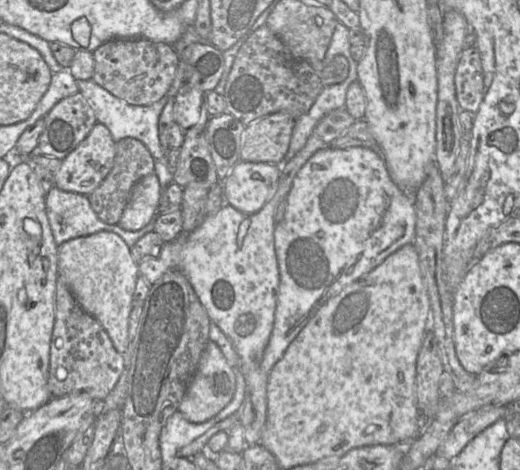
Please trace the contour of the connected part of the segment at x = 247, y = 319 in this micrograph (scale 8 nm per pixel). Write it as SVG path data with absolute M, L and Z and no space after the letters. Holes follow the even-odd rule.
M345 107L332 110L326 114L316 124L304 147L292 159L280 165L280 175L276 190L258 212L247 215L229 204L224 205L215 214L206 215L202 224L193 232L189 234L181 232L173 241L165 242L159 256L146 259L139 263L140 275L151 285L161 279L170 269L180 269L193 287L210 320L232 342L240 358L240 369L246 381L244 400L240 410L237 411L239 412L240 423L244 428L245 447L260 444L267 419L268 374L261 369L261 362L274 326L279 288L279 268L274 248L275 209L281 201L286 199L296 174L308 159L318 150L330 147L330 143L337 139L355 121ZM247 216L249 220L248 230L243 239L242 246L238 247L237 234L239 227ZM212 240L216 240L221 244L221 248L217 253L210 253L207 250L207 244Z

